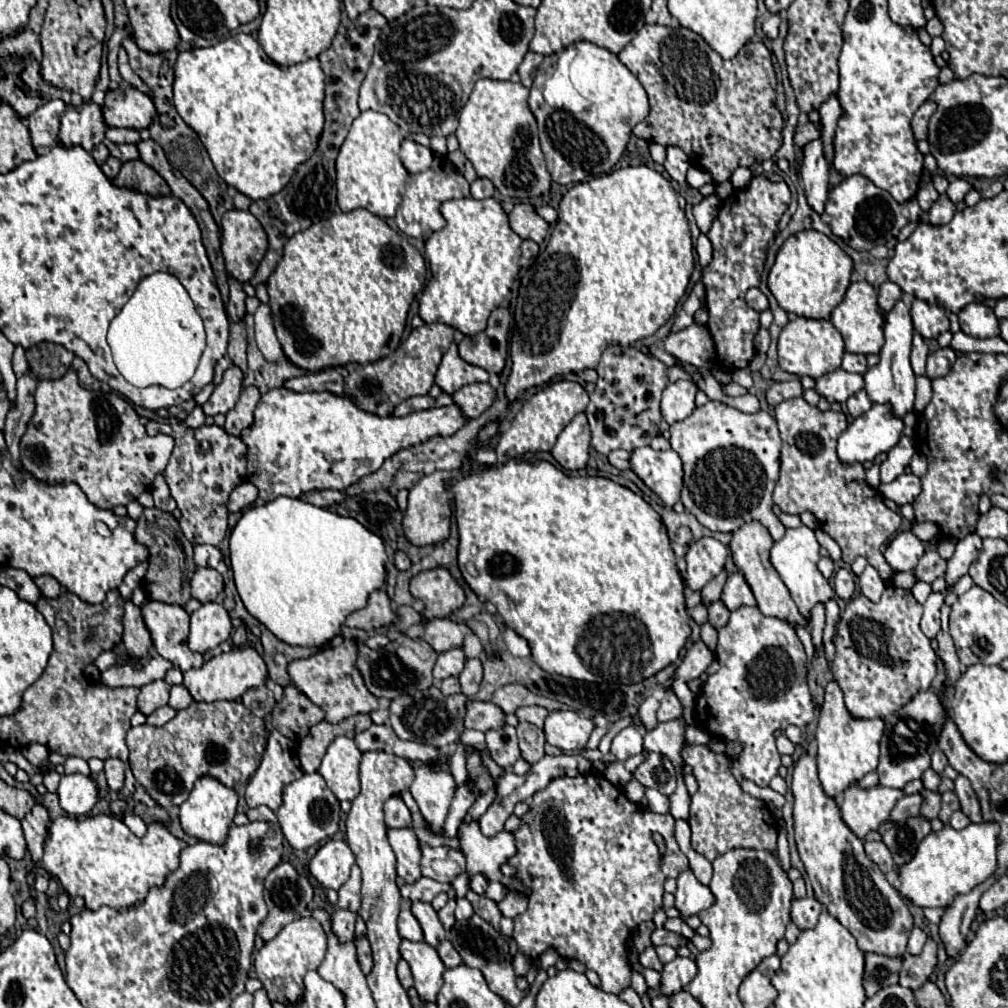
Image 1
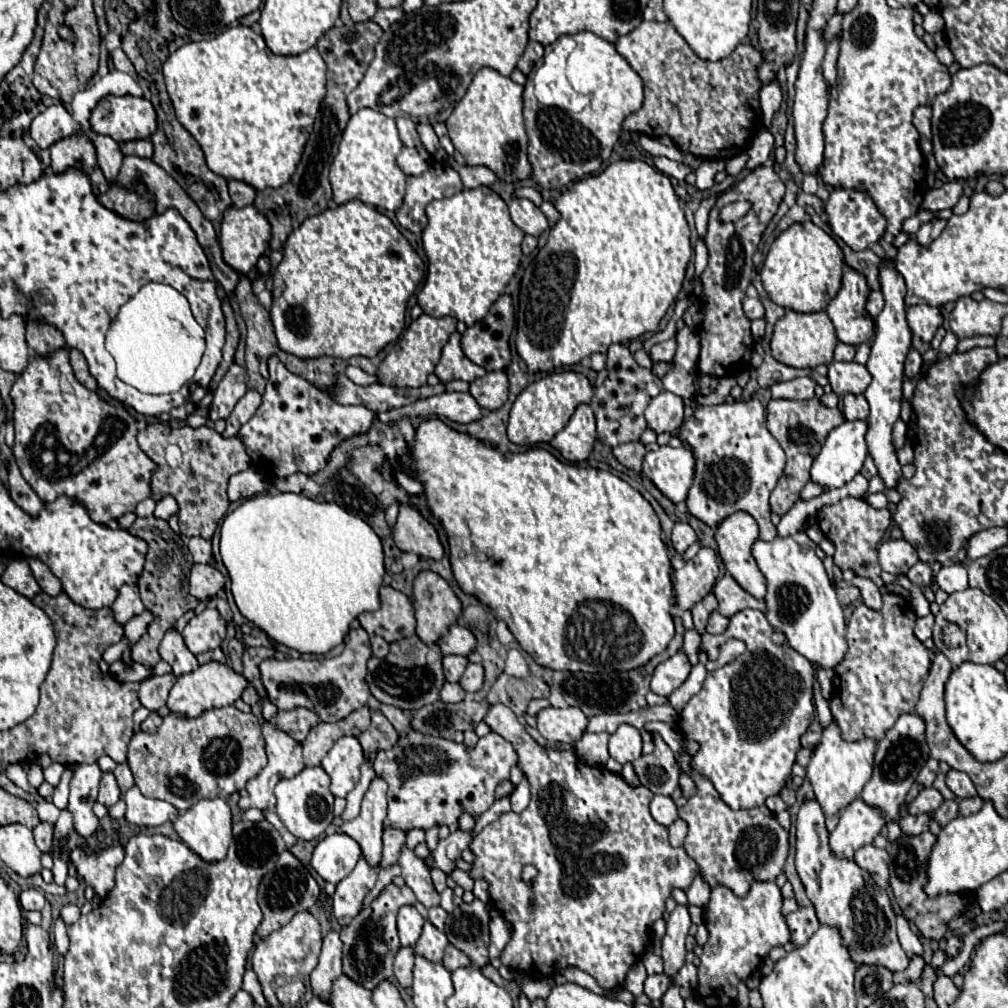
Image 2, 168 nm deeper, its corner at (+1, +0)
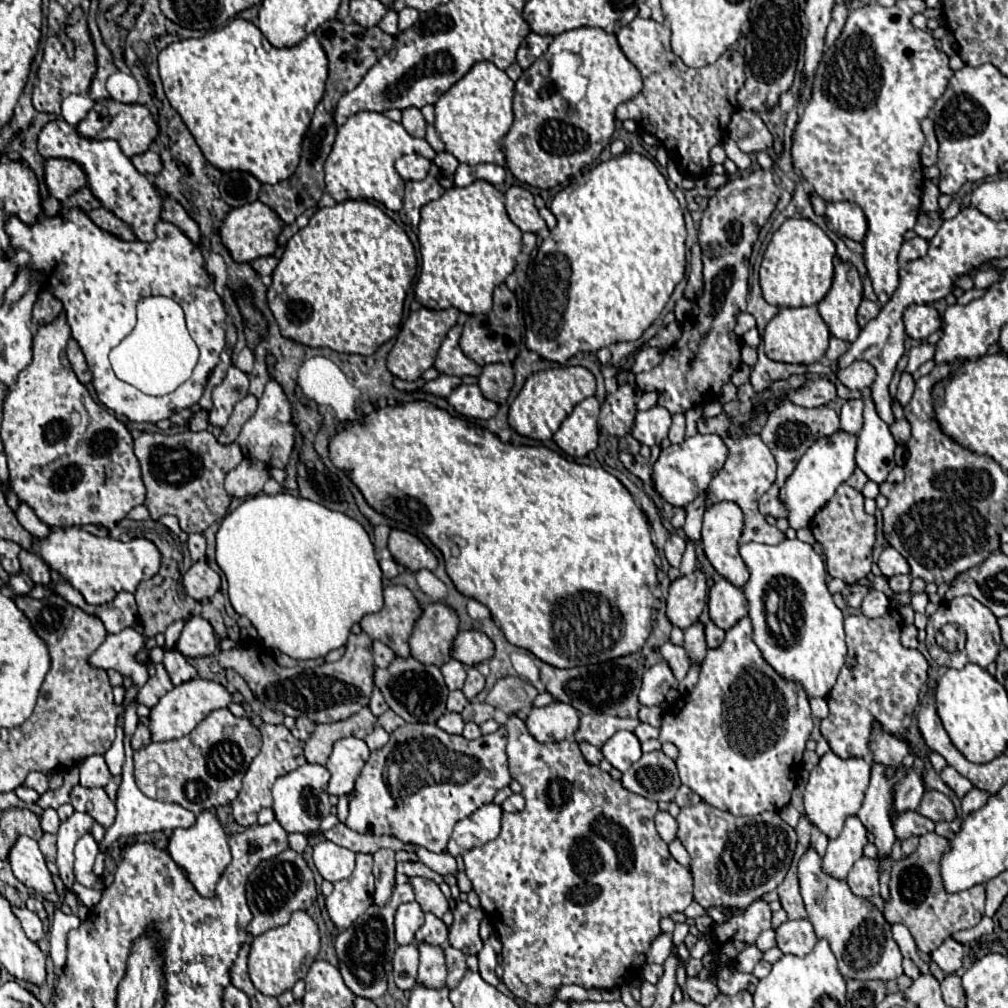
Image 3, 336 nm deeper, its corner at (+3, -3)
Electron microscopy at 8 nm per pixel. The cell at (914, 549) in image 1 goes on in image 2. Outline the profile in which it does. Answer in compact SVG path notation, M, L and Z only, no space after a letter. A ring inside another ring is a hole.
M905 539L885 541L879 547L879 563L881 563L881 569L887 571L887 573L891 573L891 575L907 573L909 567L913 567L917 561L919 561L917 551Z

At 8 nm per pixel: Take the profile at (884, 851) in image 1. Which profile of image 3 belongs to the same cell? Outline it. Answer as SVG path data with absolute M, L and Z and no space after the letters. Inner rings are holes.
M861 856L849 876L847 876L847 884L851 886L851 890L863 898L871 898L875 894L879 894L879 868L877 862L873 858L865 858Z

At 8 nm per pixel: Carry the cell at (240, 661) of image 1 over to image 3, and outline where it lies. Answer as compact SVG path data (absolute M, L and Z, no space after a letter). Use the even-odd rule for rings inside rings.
M201 676L187 680L179 686L175 686L173 690L169 690L157 706L151 708L149 720L151 720L151 734L153 740L157 742L165 742L165 740L173 740L173 738L181 738L183 734L189 734L203 718L207 718L207 714L211 714L213 710L219 708L227 708L231 702L231 694L229 690L213 680L205 680Z

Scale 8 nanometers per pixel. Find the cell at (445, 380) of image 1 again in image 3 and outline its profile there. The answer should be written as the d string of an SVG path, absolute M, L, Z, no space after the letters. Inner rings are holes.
M457 324L447 332L447 338L443 340L443 344L439 348L435 368L441 374L447 374L447 376L459 376L459 378L463 378L463 376L479 376L481 366L475 364L473 360L469 360L461 352L459 338L461 338L461 326Z

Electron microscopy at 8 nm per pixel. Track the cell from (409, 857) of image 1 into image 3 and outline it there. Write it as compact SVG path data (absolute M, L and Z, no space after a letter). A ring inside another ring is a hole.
M409 878L409 884L415 890L415 900L421 906L423 912L431 912L435 916L443 916L449 906L447 906L447 898L443 896L441 888L427 878Z

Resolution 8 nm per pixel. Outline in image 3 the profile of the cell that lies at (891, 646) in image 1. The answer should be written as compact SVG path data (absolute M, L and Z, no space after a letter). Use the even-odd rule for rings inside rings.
M893 606L875 620L863 614L845 618L849 652L839 678L829 692L829 716L821 720L821 734L841 758L861 756L867 762L873 760L869 738L875 722L887 734L907 732L911 726L919 690L927 682L929 664L919 650L901 644L901 628L903 616Z

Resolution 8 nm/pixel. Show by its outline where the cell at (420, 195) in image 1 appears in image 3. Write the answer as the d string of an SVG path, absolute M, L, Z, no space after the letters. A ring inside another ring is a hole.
M433 164L427 178L417 180L417 182L405 182L405 198L403 198L403 208L399 210L399 218L405 226L417 226L419 222L419 210L431 202L443 196L447 190L439 184L437 180L439 168Z

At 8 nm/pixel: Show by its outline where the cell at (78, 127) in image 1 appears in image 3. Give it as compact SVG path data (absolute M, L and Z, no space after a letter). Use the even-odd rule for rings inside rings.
M49 158L45 164L45 184L49 188L49 194L63 202L71 192L87 184L87 174L73 160Z

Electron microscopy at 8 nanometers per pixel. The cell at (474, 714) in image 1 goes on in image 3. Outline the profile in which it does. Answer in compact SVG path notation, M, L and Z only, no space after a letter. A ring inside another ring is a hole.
M509 716L507 722L501 724L509 738L507 738L507 756L509 756L509 770L513 780L517 780L523 786L523 798L527 802L523 812L515 812L515 814L503 814L501 818L501 832L495 840L471 848L469 852L463 854L465 860L465 874L467 878L473 882L473 890L477 892L479 900L481 900L481 908L485 910L489 922L493 924L495 932L499 934L501 942L503 942L503 950L501 950L501 958L503 958L503 982L505 986L519 998L533 1002L537 1006L547 1006L555 1000L555 988L559 988L561 984L579 984L583 988L621 988L625 984L629 984L631 980L637 978L639 970L645 964L645 954L651 946L651 942L661 934L659 930L659 920L663 916L671 916L673 912L683 912L691 902L693 902L693 874L687 866L681 866L671 854L667 844L659 838L655 824L653 824L653 816L657 814L657 802L637 796L633 792L629 792L627 788L623 788L623 784L619 780L613 780L609 776L609 772L601 772L599 766L587 764L583 754L579 752L577 742L573 742L573 754L571 754L571 742L563 740L563 742L553 742L553 744L543 744L537 742L525 722L521 722L521 718L517 716Z

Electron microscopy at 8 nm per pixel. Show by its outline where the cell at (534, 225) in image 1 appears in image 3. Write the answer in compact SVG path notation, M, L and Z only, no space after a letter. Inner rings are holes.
M513 186L505 192L505 208L511 218L511 222L521 230L521 232L541 232L547 230L545 220L539 216L535 204L533 204L533 194L529 190L523 190L519 186Z

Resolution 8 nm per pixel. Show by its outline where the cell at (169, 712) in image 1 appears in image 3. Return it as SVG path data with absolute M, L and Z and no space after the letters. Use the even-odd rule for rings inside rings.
M139 724L139 726L137 726L137 730L135 730L135 734L133 734L133 738L131 738L133 750L139 750L139 748L143 748L143 746L151 744L151 742L153 742L153 738L151 738L151 730L149 730L149 726Z

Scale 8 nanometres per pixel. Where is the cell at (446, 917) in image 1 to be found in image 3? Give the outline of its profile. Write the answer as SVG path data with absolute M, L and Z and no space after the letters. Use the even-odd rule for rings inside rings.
M425 914L425 924L417 930L415 942L429 942L441 946L447 942L447 926L435 914Z

